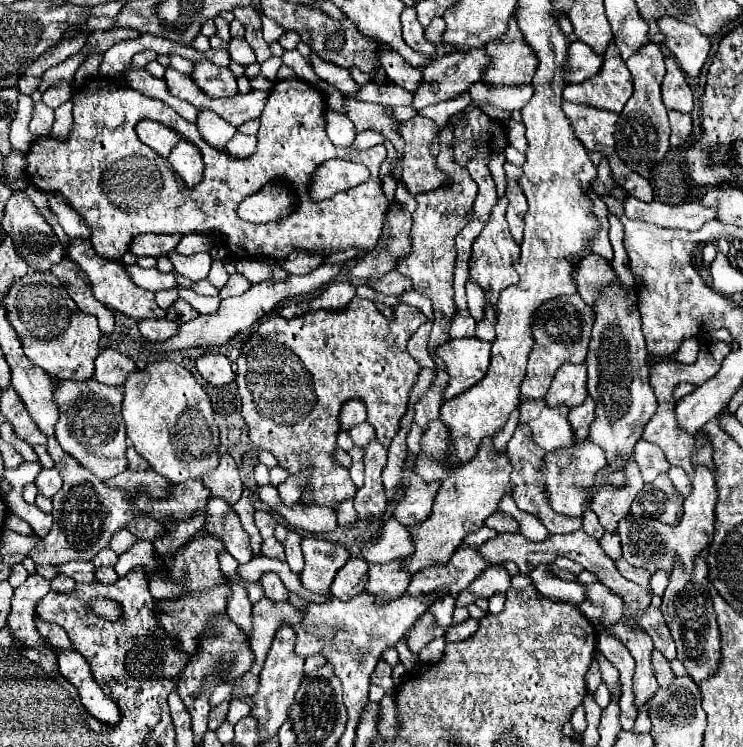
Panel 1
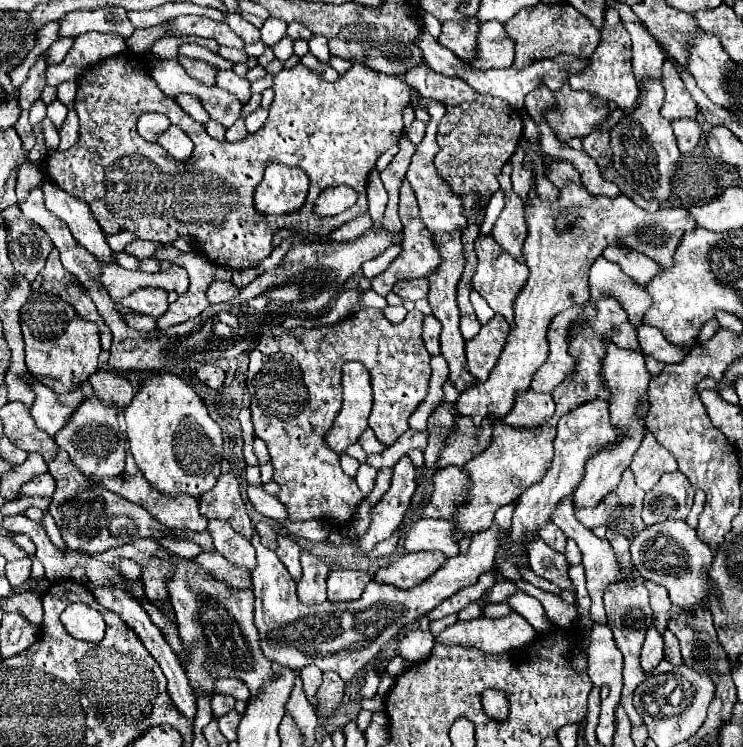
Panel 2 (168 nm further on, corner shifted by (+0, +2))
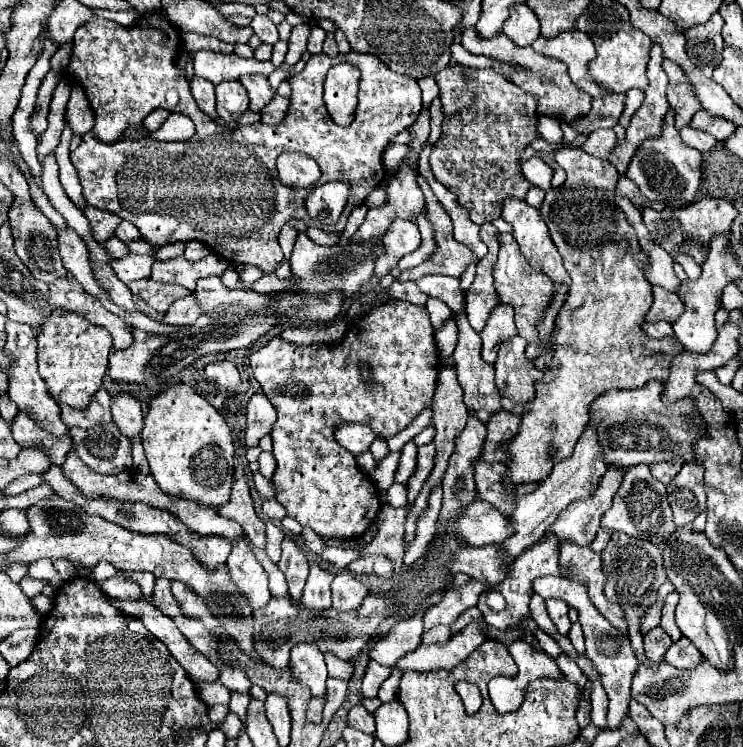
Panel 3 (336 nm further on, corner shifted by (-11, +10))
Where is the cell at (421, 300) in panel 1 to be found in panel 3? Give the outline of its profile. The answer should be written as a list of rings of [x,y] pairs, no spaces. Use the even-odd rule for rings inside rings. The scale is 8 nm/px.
[[[428,298],[428,302],[426,302],[426,310],[428,310],[428,314],[430,314],[430,322],[432,322],[432,330],[434,330],[434,334],[442,328],[442,324],[450,318],[450,308],[446,306],[446,304],[442,304],[440,300],[436,300],[436,298]]]

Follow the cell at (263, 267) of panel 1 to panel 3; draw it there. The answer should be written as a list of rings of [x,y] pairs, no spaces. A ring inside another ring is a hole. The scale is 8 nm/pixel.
[[[380,184],[378,188],[374,188],[370,192],[370,196],[366,198],[366,206],[374,208],[374,206],[382,206],[386,202],[386,184]]]

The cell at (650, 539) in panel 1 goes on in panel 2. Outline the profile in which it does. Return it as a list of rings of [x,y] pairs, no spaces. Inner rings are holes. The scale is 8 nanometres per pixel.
[[[667,520],[667,522],[661,522],[661,524],[653,524],[653,526],[647,526],[643,532],[639,532],[637,536],[633,536],[631,538],[631,560],[633,560],[635,568],[644,568],[645,576],[643,576],[643,572],[641,573],[641,570],[637,570],[642,577],[653,580],[653,582],[661,582],[661,586],[667,588],[671,602],[679,608],[689,610],[697,602],[707,600],[707,596],[709,596],[707,568],[713,560],[713,552],[711,552],[707,542],[699,540],[695,528],[691,528],[685,520]]]

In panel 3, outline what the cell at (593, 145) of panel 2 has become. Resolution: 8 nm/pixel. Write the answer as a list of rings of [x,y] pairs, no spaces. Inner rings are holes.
[[[652,46],[652,52],[650,52],[650,62],[648,62],[648,88],[646,88],[646,100],[644,104],[640,106],[640,110],[634,114],[630,126],[626,128],[626,140],[622,144],[618,144],[614,148],[614,152],[610,154],[610,162],[618,168],[620,174],[626,172],[632,156],[636,154],[636,150],[640,148],[640,144],[648,138],[656,138],[662,134],[662,124],[664,124],[664,116],[668,112],[668,102],[666,102],[666,86],[668,86],[668,78],[666,78],[666,72],[662,70],[662,52],[660,52],[660,46]]]

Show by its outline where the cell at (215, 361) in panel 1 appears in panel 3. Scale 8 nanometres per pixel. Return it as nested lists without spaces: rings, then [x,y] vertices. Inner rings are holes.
[[[228,360],[208,364],[206,366],[206,376],[208,376],[208,380],[216,382],[218,386],[222,386],[226,390],[234,390],[242,382],[240,374],[238,374],[238,368],[232,362],[228,362]]]

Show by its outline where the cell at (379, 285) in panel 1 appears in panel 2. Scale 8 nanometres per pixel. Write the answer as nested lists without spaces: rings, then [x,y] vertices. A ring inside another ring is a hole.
[[[415,278],[415,280],[399,280],[395,286],[393,286],[393,292],[397,296],[401,296],[403,300],[419,300],[419,298],[425,298],[427,296],[427,290],[429,288],[429,280],[427,278]]]

